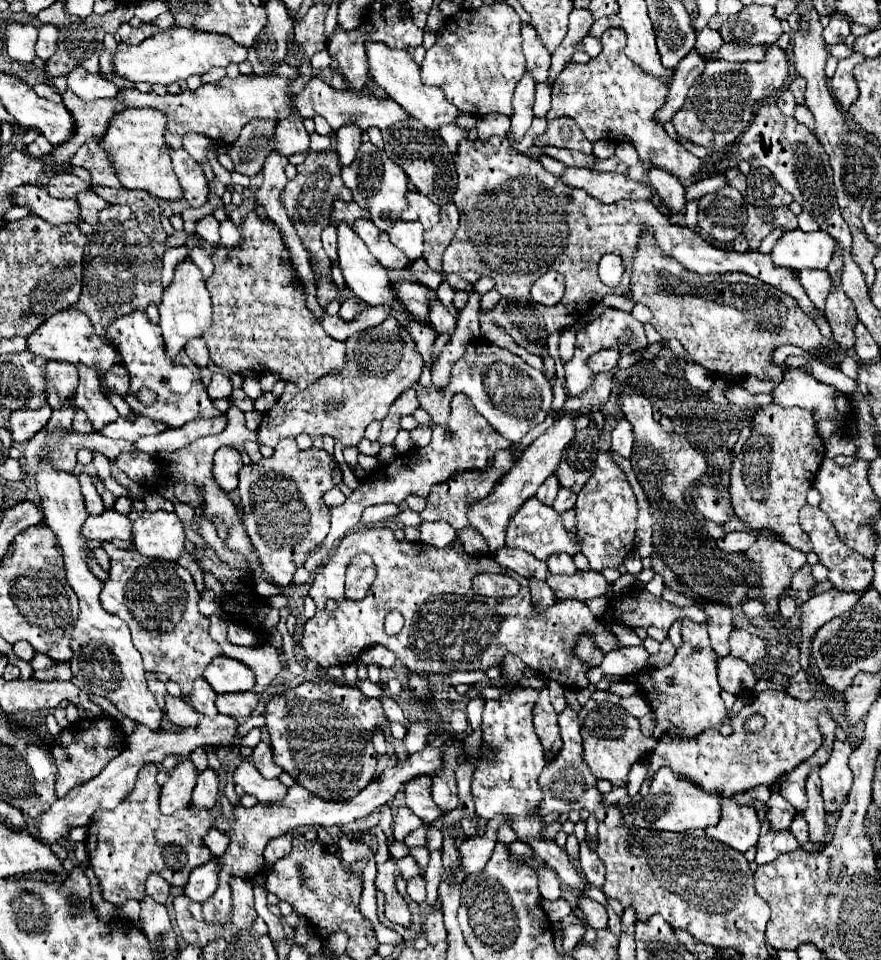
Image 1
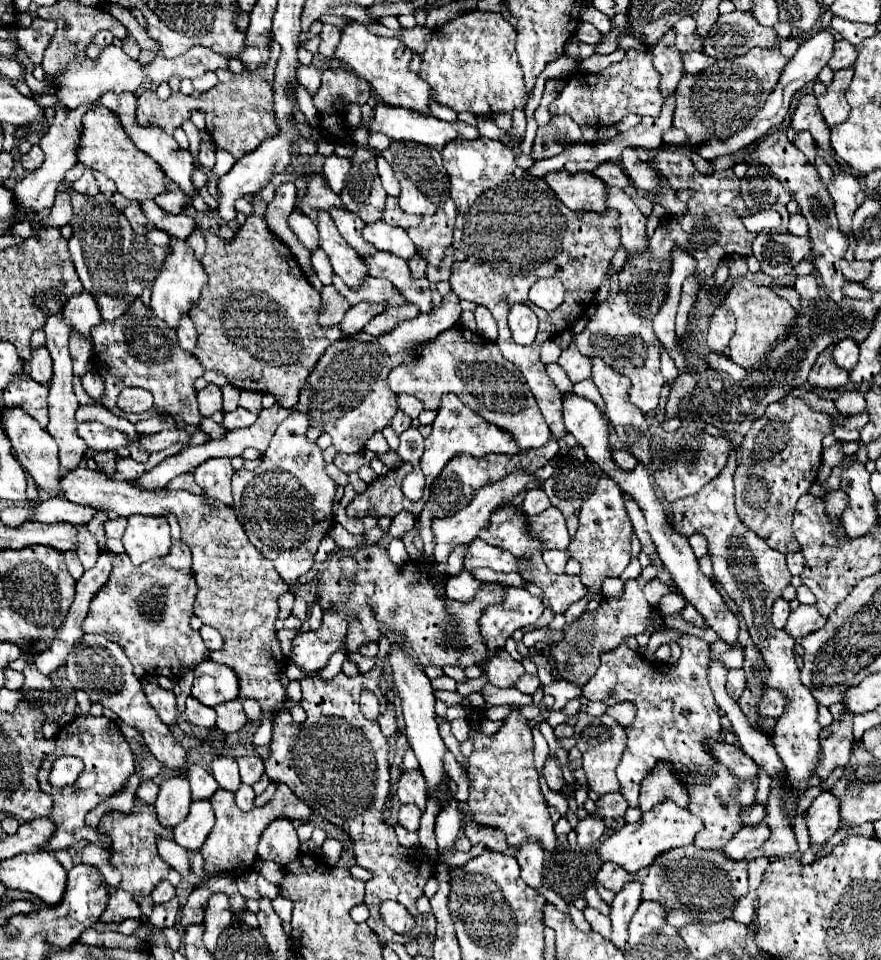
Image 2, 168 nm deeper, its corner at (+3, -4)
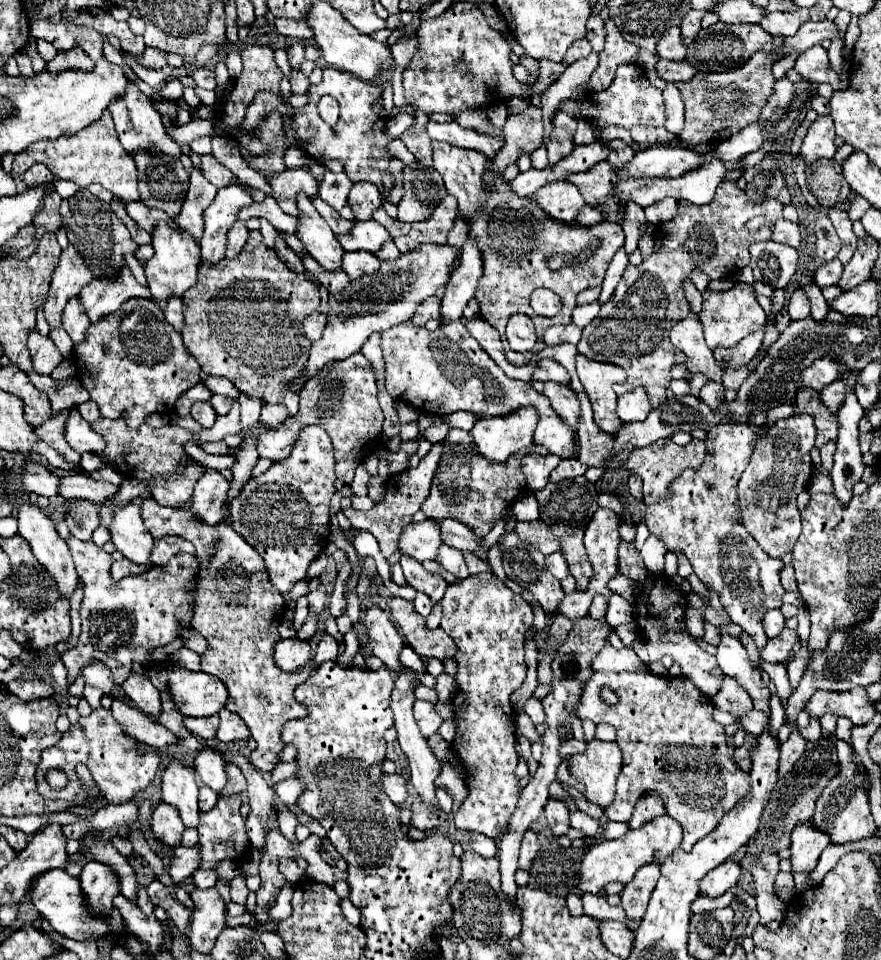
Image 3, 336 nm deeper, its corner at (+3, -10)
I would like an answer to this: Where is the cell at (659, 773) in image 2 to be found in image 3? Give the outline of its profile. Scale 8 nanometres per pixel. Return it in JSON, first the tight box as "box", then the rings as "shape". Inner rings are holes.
{"box":[628,793,664,829],"shape":[[[656,793],[642,795],[640,801],[634,807],[634,813],[632,813],[630,821],[628,821],[628,827],[638,829],[644,823],[648,823],[648,821],[652,821],[652,819],[656,819],[660,815],[664,815],[664,803],[660,803],[660,795],[656,795]]]}

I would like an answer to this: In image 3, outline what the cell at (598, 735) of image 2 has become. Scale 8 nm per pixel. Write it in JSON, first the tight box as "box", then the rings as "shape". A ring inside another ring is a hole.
{"box":[568,741,622,809],"shape":[[[590,741],[584,753],[568,761],[570,775],[584,783],[584,799],[606,809],[616,795],[616,779],[622,769],[622,751],[616,743]]]}

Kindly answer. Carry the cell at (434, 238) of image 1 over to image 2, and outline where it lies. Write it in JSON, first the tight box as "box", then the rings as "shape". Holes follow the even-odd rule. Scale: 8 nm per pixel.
{"box":[408,201,456,267],"shape":[[[446,201],[434,215],[424,217],[422,225],[408,229],[410,239],[418,247],[418,255],[428,261],[428,265],[438,267],[444,259],[444,251],[452,243],[456,221],[456,205]]]}

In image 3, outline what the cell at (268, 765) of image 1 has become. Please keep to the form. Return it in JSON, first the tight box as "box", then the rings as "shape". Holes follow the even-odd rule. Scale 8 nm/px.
{"box":[220,763,246,795],"shape":[[[232,763],[226,765],[226,777],[228,777],[228,781],[226,781],[226,787],[220,791],[220,795],[234,795],[234,793],[244,791],[246,779],[244,779],[242,771],[236,765],[232,765]]]}

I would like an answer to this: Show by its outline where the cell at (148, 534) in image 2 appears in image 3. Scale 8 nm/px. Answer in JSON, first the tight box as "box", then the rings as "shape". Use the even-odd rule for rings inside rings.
{"box":[106,494,154,563],"shape":[[[151,494],[140,495],[130,503],[118,507],[114,511],[112,523],[106,527],[110,531],[110,541],[116,545],[116,549],[134,563],[146,563],[154,547],[154,537],[148,535],[148,531],[144,529],[144,521],[140,517],[142,501],[151,497]]]}

